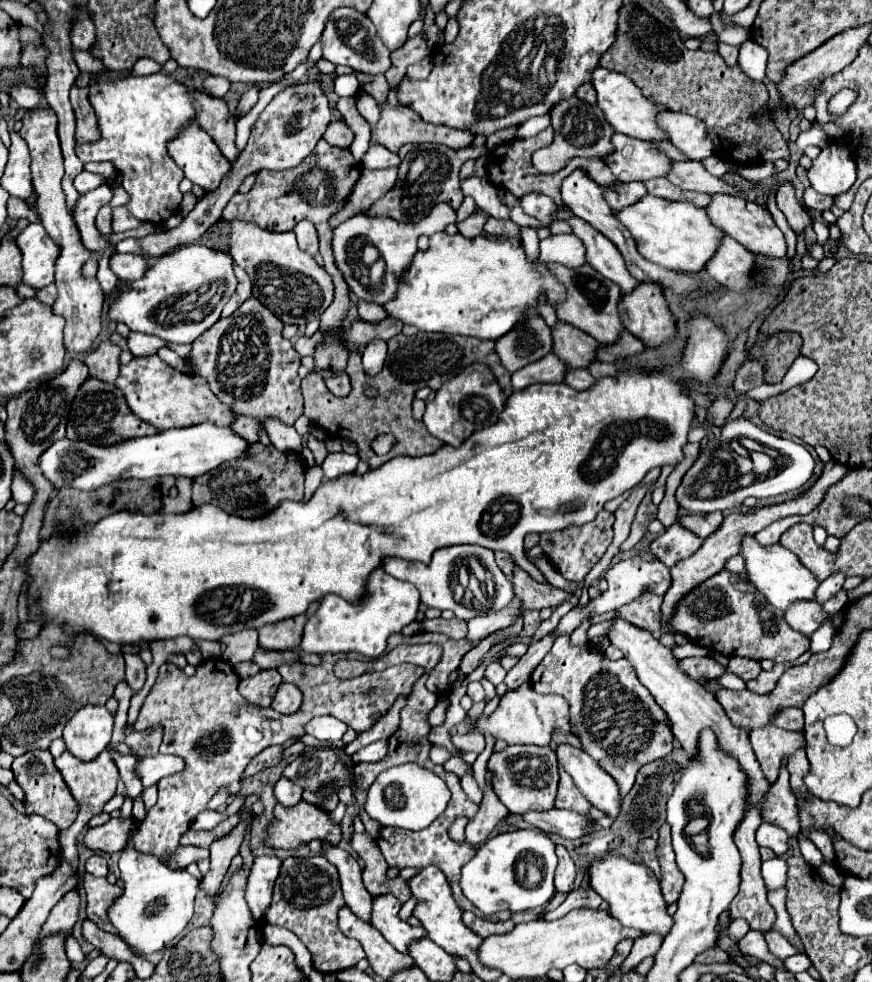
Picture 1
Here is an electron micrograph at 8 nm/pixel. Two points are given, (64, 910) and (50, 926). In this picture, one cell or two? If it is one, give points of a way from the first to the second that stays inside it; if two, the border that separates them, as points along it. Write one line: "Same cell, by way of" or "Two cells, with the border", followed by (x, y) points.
Same cell, by way of (54, 917)

